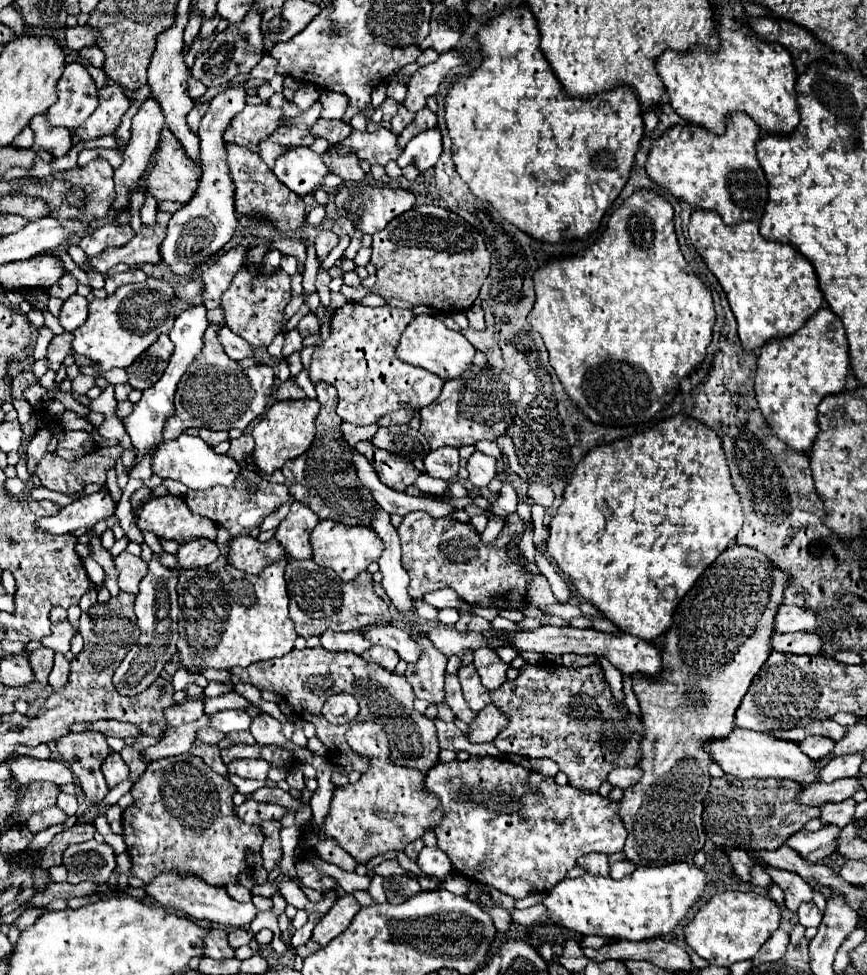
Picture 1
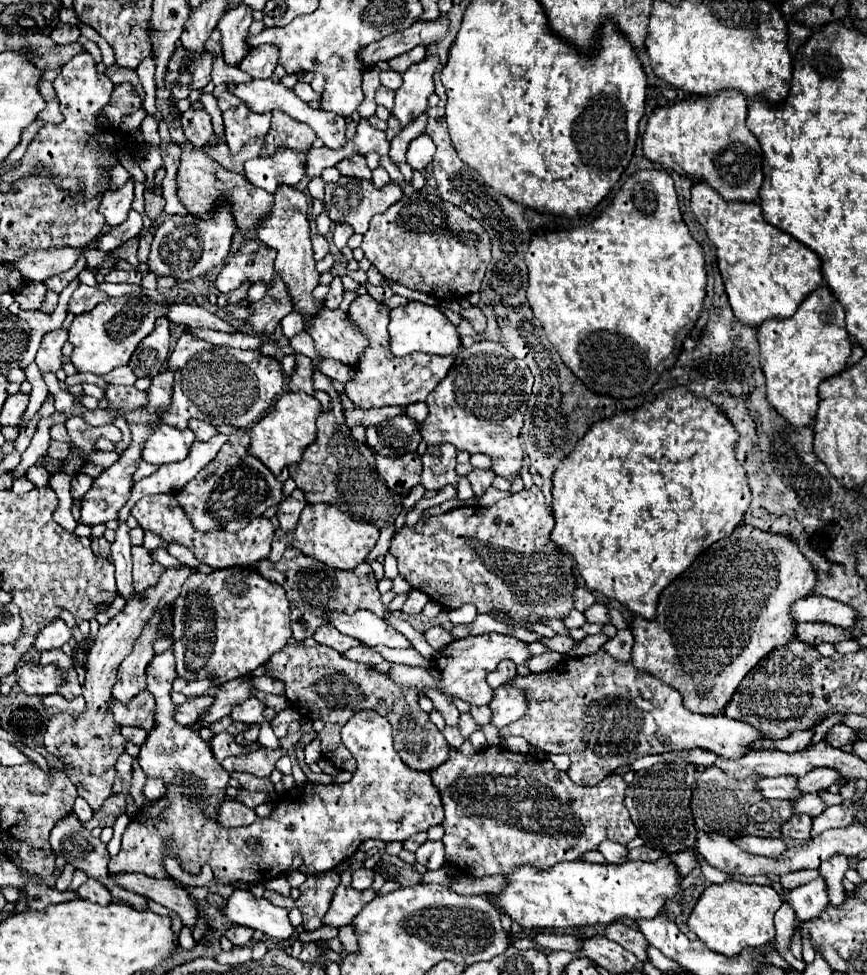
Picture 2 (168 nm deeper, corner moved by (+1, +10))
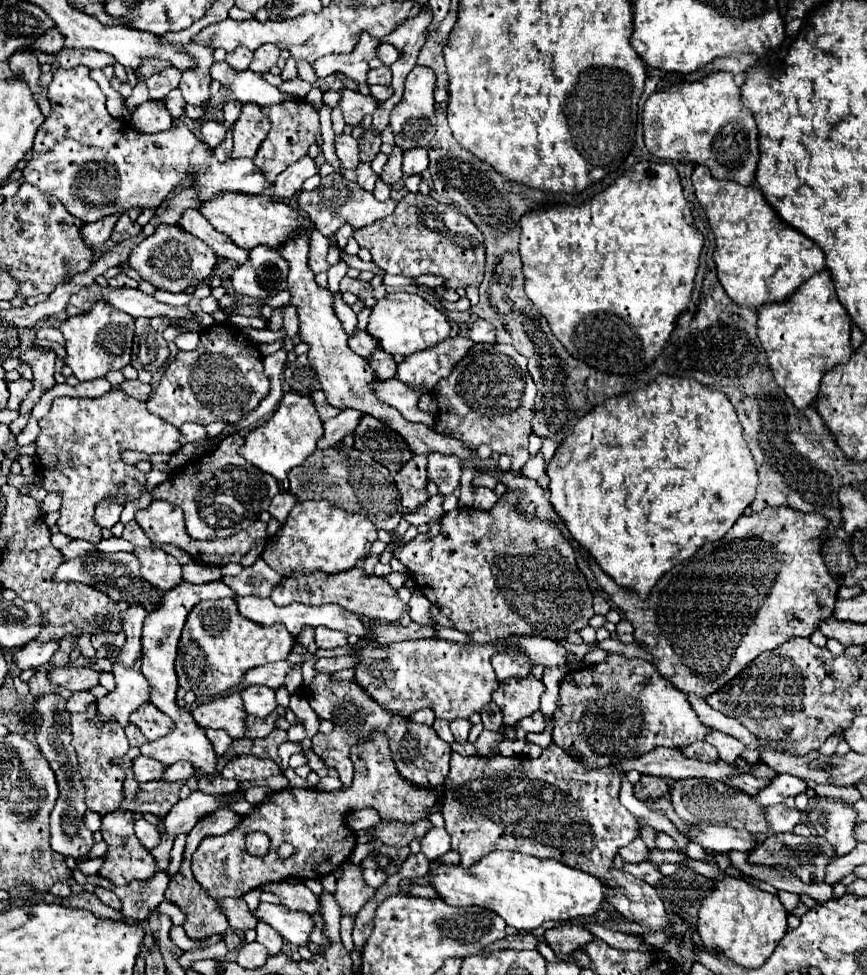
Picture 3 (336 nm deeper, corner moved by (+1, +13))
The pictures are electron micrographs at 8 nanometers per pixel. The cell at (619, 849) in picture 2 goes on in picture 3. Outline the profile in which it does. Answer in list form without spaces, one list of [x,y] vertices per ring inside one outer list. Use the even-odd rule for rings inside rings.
[[[638,837],[638,839],[634,839],[630,845],[620,847],[620,849],[618,849],[618,855],[620,855],[626,863],[642,863],[642,861],[648,859],[648,847],[646,847],[646,843]]]

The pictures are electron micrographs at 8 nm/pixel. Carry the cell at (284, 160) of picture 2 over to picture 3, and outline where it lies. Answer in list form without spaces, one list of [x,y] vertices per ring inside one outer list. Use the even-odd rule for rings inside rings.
[[[82,65],[56,69],[48,85],[48,97],[52,111],[34,137],[32,159],[26,163],[22,175],[30,185],[58,197],[68,213],[84,223],[98,221],[110,213],[124,213],[130,207],[160,207],[162,199],[186,181],[188,171],[198,173],[200,201],[220,191],[262,193],[270,187],[266,175],[252,159],[244,157],[220,163],[208,153],[208,145],[196,139],[184,125],[156,135],[142,135],[128,123],[114,119],[107,111],[102,89],[90,77],[90,69]]]

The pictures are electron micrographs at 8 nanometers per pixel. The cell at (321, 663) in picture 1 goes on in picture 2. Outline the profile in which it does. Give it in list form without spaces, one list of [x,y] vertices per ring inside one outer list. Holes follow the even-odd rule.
[[[286,646],[282,652],[276,652],[266,664],[268,676],[282,680],[286,686],[286,696],[290,704],[306,718],[324,720],[326,728],[318,734],[322,742],[322,756],[328,758],[338,770],[354,772],[356,764],[352,754],[342,746],[340,730],[360,710],[374,710],[388,718],[394,728],[394,738],[400,742],[396,752],[402,762],[418,772],[430,772],[448,760],[450,746],[440,734],[440,730],[430,722],[430,716],[418,706],[418,692],[414,688],[400,688],[386,674],[372,670],[366,664],[346,660],[342,654],[334,652],[328,646]]]

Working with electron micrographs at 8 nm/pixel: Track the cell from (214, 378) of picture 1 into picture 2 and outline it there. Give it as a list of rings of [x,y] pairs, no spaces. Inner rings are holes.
[[[188,332],[178,338],[168,368],[174,372],[174,384],[170,408],[162,412],[162,420],[178,430],[186,428],[192,418],[210,422],[212,426],[230,424],[246,428],[274,404],[274,398],[278,398],[284,388],[284,374],[276,358],[264,356],[258,350],[242,352],[230,346],[216,346]]]

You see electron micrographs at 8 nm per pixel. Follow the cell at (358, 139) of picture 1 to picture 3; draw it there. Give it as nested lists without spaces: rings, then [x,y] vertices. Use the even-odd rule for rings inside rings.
[[[306,155],[302,159],[298,159],[296,163],[288,165],[286,171],[282,171],[278,177],[276,177],[276,183],[274,183],[274,195],[278,197],[290,197],[294,195],[296,191],[302,189],[302,183],[316,175],[318,173],[318,165],[316,165],[316,159]]]

